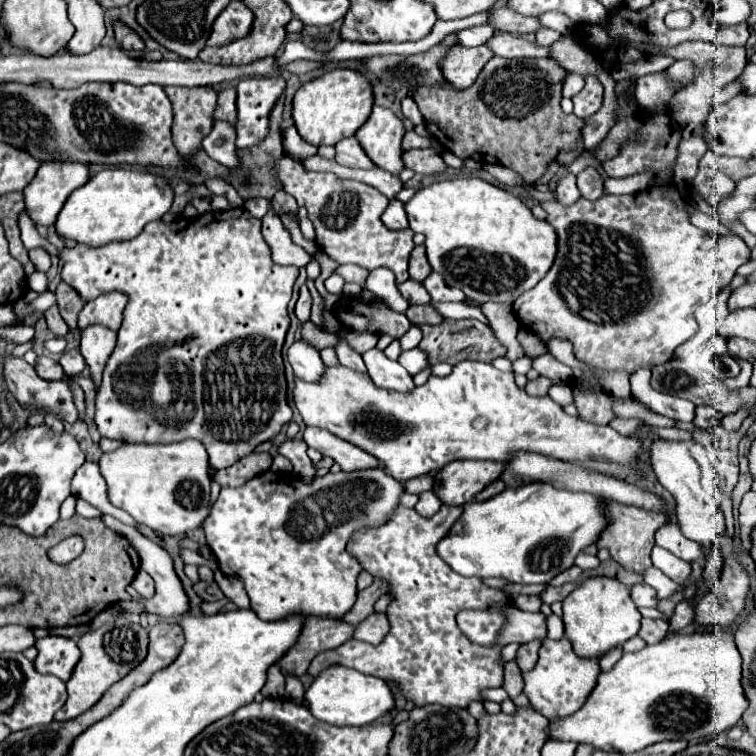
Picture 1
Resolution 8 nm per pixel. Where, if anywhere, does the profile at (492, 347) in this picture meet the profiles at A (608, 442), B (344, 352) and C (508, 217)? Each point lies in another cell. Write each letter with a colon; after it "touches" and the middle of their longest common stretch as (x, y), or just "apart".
A: touches (472, 360)
B: apart
C: apart

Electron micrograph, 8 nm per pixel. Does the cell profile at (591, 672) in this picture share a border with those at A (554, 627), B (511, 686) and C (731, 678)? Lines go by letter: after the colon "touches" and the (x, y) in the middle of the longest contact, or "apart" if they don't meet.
A: touches (554, 638)
B: touches (523, 683)
C: touches (581, 705)

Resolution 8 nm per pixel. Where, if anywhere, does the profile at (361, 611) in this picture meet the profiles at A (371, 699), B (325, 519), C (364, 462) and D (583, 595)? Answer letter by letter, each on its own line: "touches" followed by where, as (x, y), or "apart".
A: apart
B: touches (352, 606)
C: apart
D: apart

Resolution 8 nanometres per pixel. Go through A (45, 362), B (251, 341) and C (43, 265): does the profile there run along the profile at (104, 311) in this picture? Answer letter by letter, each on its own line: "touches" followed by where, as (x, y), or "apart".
A: apart
B: touches (123, 307)
C: apart

